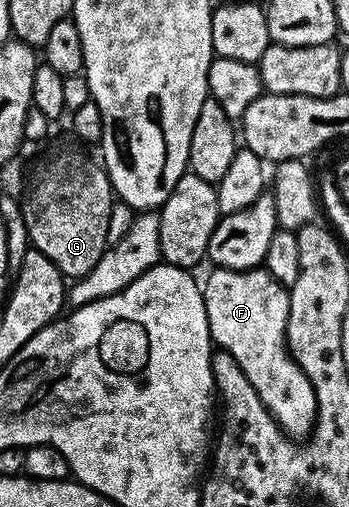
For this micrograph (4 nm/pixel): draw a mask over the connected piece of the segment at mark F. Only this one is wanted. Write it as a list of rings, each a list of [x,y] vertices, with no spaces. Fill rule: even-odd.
[[[266,269],[210,271],[207,283],[202,283],[203,303],[209,320],[211,341],[222,353],[233,356],[233,360],[245,372],[249,384],[265,404],[265,408],[275,417],[275,423],[288,438],[303,440],[315,428],[315,389],[290,354],[287,353],[287,317],[291,311],[291,295],[288,287],[282,286]]]

